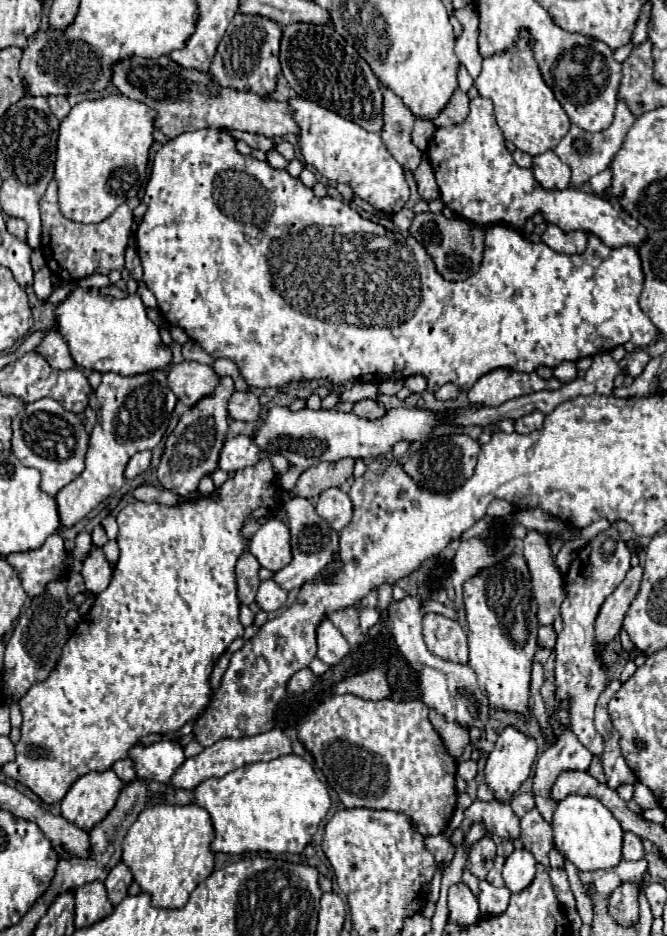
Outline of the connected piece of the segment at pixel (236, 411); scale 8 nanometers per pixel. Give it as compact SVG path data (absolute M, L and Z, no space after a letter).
M234 392L232 398L228 400L228 412L234 420L244 420L244 422L254 422L260 416L260 402L258 396L252 392Z

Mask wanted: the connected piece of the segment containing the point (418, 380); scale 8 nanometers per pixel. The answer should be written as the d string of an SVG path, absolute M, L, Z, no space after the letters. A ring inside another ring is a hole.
M408 376L404 380L404 386L410 390L410 392L424 392L426 390L426 380L422 376Z

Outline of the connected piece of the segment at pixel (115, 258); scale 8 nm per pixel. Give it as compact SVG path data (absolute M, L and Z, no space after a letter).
M52 180L48 184L46 194L40 200L40 212L42 212L42 254L46 258L48 268L54 276L66 282L76 282L92 274L108 274L110 270L122 270L124 268L124 252L130 242L132 234L132 208L138 204L138 200L130 200L120 204L112 216L102 220L100 224L78 224L62 216L56 200L56 182Z

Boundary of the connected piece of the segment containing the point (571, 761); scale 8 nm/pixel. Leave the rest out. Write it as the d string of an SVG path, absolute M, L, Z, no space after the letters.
M566 730L562 736L558 736L556 744L550 746L536 764L536 776L534 776L534 798L536 808L546 818L546 822L552 822L552 814L556 808L556 802L548 796L552 782L562 770L588 770L592 762L592 752L588 752L576 736L572 736L570 730Z

